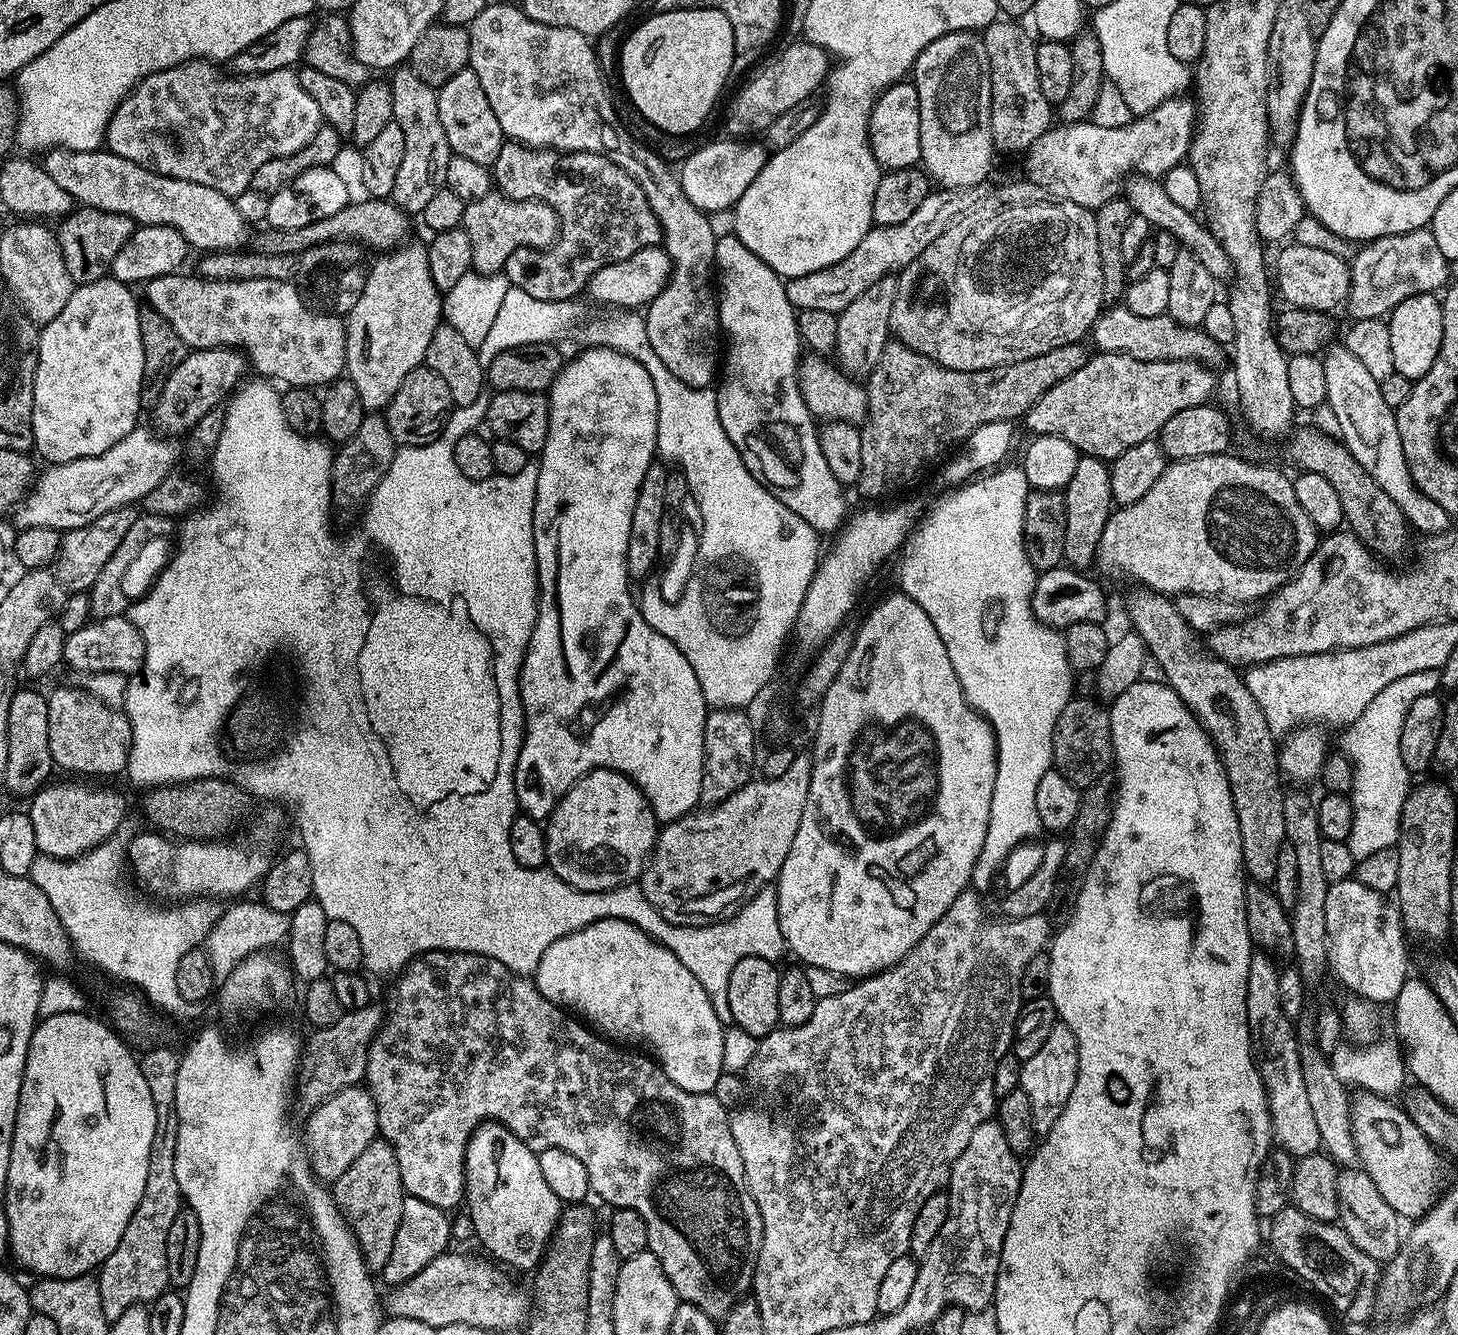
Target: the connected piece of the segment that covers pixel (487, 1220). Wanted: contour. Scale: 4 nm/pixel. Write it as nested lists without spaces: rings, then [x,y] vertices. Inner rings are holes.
[[[495,1122],[482,1124],[468,1140],[464,1159],[464,1200],[466,1214],[472,1220],[475,1239],[480,1239],[481,1246],[489,1253],[484,1252],[493,1261],[501,1265],[509,1264],[512,1268],[521,1268],[524,1272],[530,1271],[529,1273],[540,1268],[562,1220],[562,1201],[543,1180],[542,1169],[538,1167],[537,1153],[526,1147],[508,1129]]]

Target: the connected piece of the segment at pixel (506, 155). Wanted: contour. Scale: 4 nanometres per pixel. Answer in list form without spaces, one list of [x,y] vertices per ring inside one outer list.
[[[506,142],[494,165],[494,184],[509,200],[538,200],[541,204],[549,204],[558,217],[558,235],[551,246],[543,250],[525,246],[514,250],[514,254],[506,258],[503,276],[511,287],[526,290],[530,298],[572,300],[579,292],[581,295],[585,291],[589,278],[602,270],[602,266],[622,262],[638,250],[654,248],[661,243],[660,223],[656,221],[639,181],[629,176],[623,168],[617,167],[607,156],[598,156],[593,152],[559,154]]]

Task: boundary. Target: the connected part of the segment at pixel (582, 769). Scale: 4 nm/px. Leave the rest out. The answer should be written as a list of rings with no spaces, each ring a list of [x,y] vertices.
[[[588,346],[581,356],[567,361],[563,371],[552,383],[546,395],[550,408],[550,427],[546,446],[538,453],[538,490],[534,502],[532,525],[534,526],[534,550],[536,551],[536,583],[538,599],[536,602],[536,621],[532,632],[528,633],[528,648],[524,651],[524,660],[520,663],[518,675],[520,687],[520,706],[524,711],[524,741],[520,743],[520,753],[514,774],[516,802],[519,811],[533,820],[547,821],[556,804],[578,782],[580,776],[592,768],[614,768],[631,778],[639,788],[643,788],[644,797],[652,806],[652,813],[657,821],[678,820],[691,813],[700,804],[700,787],[704,777],[704,717],[706,705],[704,695],[698,686],[686,654],[670,642],[658,630],[654,630],[644,620],[639,610],[634,592],[630,587],[628,567],[626,566],[626,546],[630,546],[630,520],[634,518],[634,504],[638,502],[638,490],[646,472],[654,462],[656,451],[656,427],[658,426],[658,404],[654,394],[654,384],[648,372],[637,360],[623,356],[612,348]]]

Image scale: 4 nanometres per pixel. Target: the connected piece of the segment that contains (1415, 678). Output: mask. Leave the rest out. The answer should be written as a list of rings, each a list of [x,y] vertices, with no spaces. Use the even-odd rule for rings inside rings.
[[[1434,669],[1422,670],[1421,673],[1407,674],[1396,682],[1390,682],[1388,686],[1364,710],[1361,716],[1347,725],[1348,733],[1344,736],[1343,751],[1352,759],[1356,770],[1354,774],[1354,786],[1350,793],[1350,799],[1354,806],[1354,826],[1347,838],[1347,846],[1350,854],[1357,861],[1370,858],[1378,850],[1386,850],[1393,847],[1400,838],[1400,819],[1404,803],[1410,791],[1410,773],[1403,765],[1402,755],[1399,749],[1401,741],[1402,724],[1409,713],[1410,706],[1422,695],[1435,693],[1441,687],[1441,673]]]

